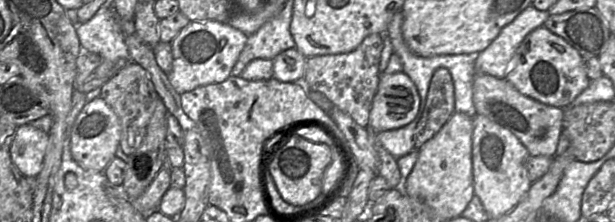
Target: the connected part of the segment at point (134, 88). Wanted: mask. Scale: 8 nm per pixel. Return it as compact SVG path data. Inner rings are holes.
M131 61L101 87L100 98L110 106L119 118L121 125L120 147L127 155L132 155L141 145L149 120L156 107L158 96L149 73L139 64Z

